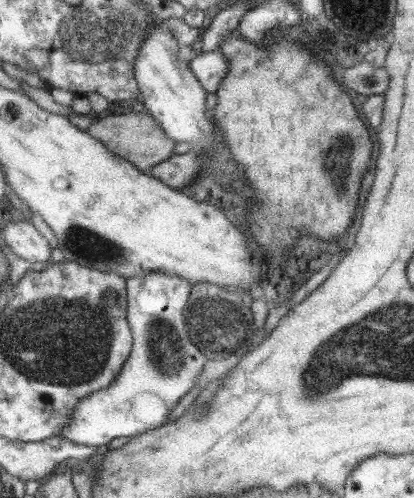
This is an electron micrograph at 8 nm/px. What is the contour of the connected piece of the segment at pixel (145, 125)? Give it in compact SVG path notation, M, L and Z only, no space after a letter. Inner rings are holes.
M136 108L135 111L120 115L106 115L103 118L94 118L93 122L85 129L87 134L105 145L107 150L131 162L142 173L148 173L151 167L159 164L171 156L176 142L165 135L159 123L144 111Z

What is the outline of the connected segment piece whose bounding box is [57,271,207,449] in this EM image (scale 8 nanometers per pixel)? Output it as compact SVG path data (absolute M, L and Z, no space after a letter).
M149 271L143 275L127 277L126 319L129 325L132 346L127 360L121 365L121 370L115 375L107 387L93 391L77 401L73 413L67 423L58 433L61 439L68 439L71 443L105 449L109 442L119 437L135 437L153 428L167 423L167 417L179 398L193 386L195 376L201 372L205 356L191 342L187 332L183 309L187 304L187 297L191 292L191 285L177 275L167 275Z

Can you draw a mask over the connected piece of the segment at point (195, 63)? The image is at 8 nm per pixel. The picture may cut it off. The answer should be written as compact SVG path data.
M219 50L197 54L188 61L188 66L206 93L214 93L219 88L229 69L227 59Z

